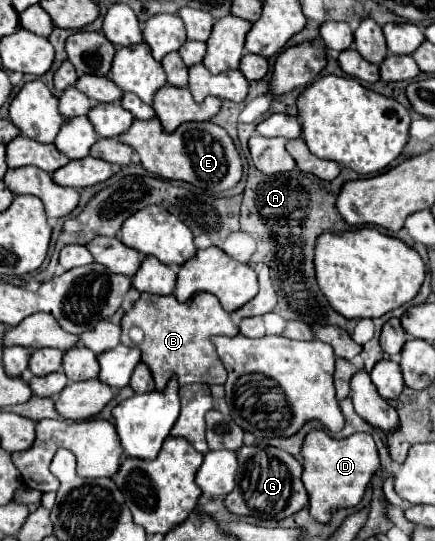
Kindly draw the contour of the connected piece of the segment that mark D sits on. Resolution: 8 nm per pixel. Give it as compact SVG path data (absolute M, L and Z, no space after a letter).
M311 429L303 439L301 459L301 479L309 495L309 511L321 523L327 523L331 513L339 507L355 507L365 493L367 483L379 469L379 453L369 433L353 433L345 439L335 439L323 429Z

